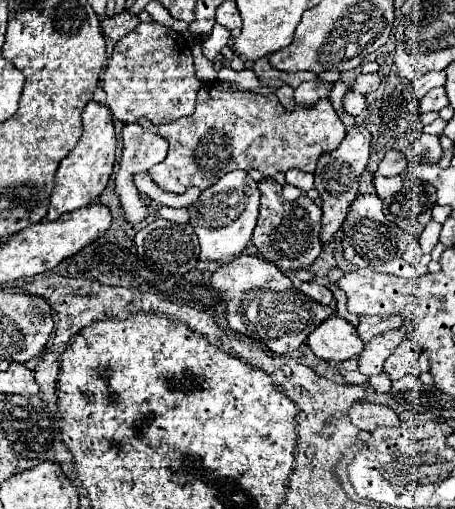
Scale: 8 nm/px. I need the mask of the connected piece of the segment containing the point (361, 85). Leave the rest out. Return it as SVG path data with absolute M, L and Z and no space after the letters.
M376 72L374 74L358 74L352 90L354 92L360 92L360 94L369 94L376 90L380 83L380 76Z

